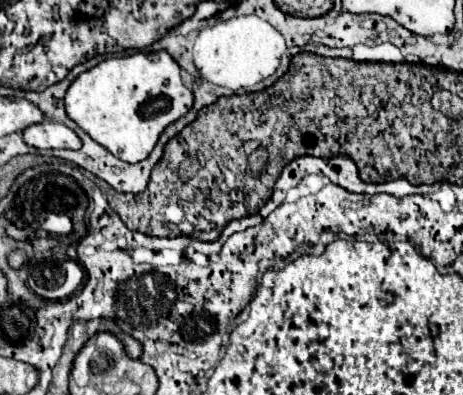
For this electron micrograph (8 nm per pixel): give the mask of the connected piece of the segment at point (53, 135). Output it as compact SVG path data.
M40 122L34 126L28 126L24 130L24 142L28 146L34 146L38 150L50 150L50 148L68 148L68 150L80 150L80 138L74 130L70 130L64 124L58 122Z

